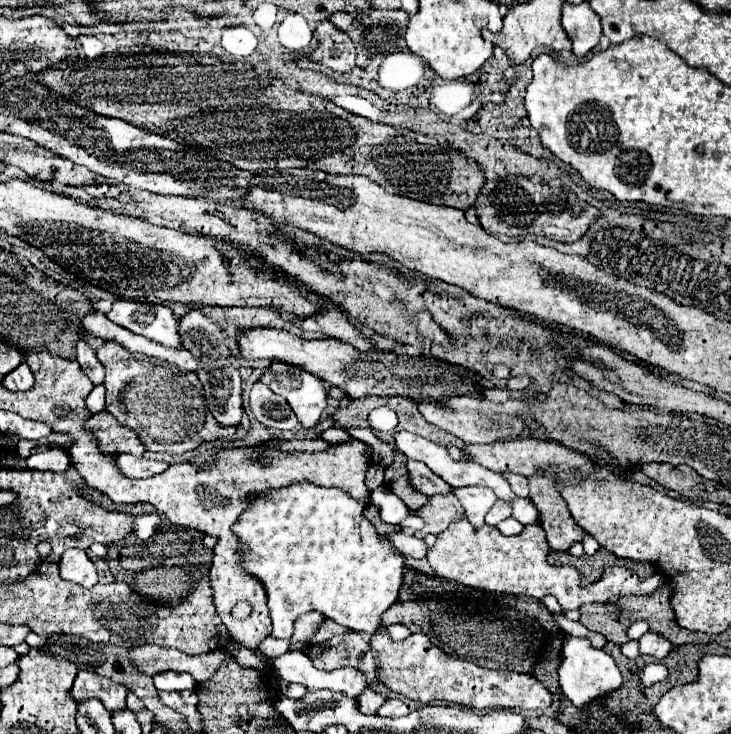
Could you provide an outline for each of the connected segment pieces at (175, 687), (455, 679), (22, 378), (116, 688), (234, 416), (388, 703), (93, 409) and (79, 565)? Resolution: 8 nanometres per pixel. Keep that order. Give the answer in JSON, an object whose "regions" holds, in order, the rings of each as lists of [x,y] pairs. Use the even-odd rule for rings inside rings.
{"regions":[[[[164,671],[154,675],[154,685],[158,691],[182,691],[182,689],[194,689],[196,681],[190,673]]],[[[378,627],[372,635],[372,649],[380,661],[378,677],[392,691],[398,691],[414,701],[430,705],[434,701],[450,701],[468,709],[522,709],[544,711],[552,705],[552,693],[532,675],[520,675],[514,671],[482,669],[476,663],[450,657],[426,639],[422,633],[412,633],[406,641],[392,641],[388,631]]],[[[26,363],[16,367],[12,373],[8,373],[2,381],[2,385],[8,391],[28,391],[34,385],[34,375]]],[[[78,671],[78,677],[70,689],[70,695],[74,701],[82,703],[86,699],[98,699],[104,703],[104,707],[110,713],[126,709],[126,695],[128,689],[114,683],[112,679],[100,677],[92,671]]],[[[192,309],[180,319],[180,331],[182,331],[184,349],[188,349],[198,361],[198,367],[200,367],[198,377],[204,385],[210,413],[218,423],[222,423],[222,427],[238,427],[242,421],[242,381],[240,381],[238,369],[230,361],[232,357],[228,353],[226,333],[220,331],[220,327],[210,317],[202,315],[196,309]]],[[[386,699],[384,705],[376,711],[376,715],[382,715],[382,717],[402,717],[408,713],[410,709],[400,699]]],[[[98,385],[98,387],[94,387],[92,389],[92,393],[88,395],[88,399],[86,399],[86,409],[94,415],[94,413],[100,413],[100,411],[104,411],[104,385]]],[[[66,549],[58,565],[60,565],[60,577],[66,581],[78,583],[80,587],[86,589],[98,583],[96,567],[82,549]]]]}

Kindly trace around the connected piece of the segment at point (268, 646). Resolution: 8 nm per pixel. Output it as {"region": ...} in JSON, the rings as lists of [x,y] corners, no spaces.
{"region":[[[268,637],[258,645],[258,651],[266,657],[278,657],[286,651],[290,651],[290,643],[284,639],[276,639],[276,637]]]}

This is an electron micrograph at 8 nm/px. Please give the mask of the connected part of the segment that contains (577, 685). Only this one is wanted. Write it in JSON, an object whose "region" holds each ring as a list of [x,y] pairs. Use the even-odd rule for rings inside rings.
{"region":[[[570,637],[566,641],[562,653],[564,653],[564,659],[562,659],[562,665],[558,669],[560,689],[582,713],[586,713],[586,707],[592,701],[596,701],[596,699],[604,697],[604,695],[616,691],[622,685],[622,675],[620,675],[613,658],[604,653],[604,651],[590,647],[588,639]]]}

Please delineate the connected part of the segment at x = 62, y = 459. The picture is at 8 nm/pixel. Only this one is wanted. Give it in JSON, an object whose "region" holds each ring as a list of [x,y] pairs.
{"region":[[[46,449],[40,453],[32,453],[26,459],[26,469],[30,471],[64,473],[68,467],[70,467],[70,455],[62,449]]]}

